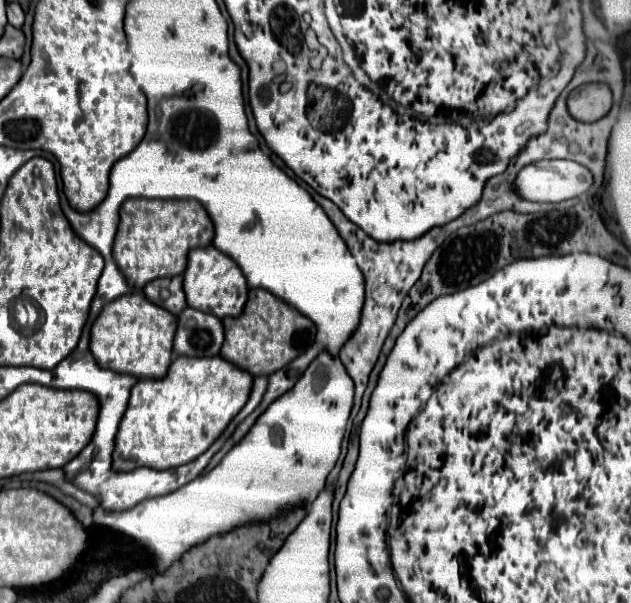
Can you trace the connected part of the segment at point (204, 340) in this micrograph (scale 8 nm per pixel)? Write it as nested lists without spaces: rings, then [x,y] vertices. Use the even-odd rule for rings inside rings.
[[[186,308],[178,316],[174,338],[176,356],[218,356],[224,342],[222,320],[214,314]]]

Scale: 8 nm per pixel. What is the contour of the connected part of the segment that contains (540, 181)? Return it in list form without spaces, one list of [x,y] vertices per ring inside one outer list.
[[[540,160],[540,164],[530,164],[530,166],[522,168],[516,178],[520,196],[524,196],[532,202],[562,202],[568,198],[576,198],[576,196],[588,192],[592,184],[594,184],[592,172],[588,168],[584,168],[582,164],[570,162],[570,160]]]

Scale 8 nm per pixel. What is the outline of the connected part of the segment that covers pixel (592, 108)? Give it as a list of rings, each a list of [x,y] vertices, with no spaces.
[[[592,82],[576,88],[568,98],[568,110],[580,122],[596,122],[608,114],[612,92],[604,82]]]

